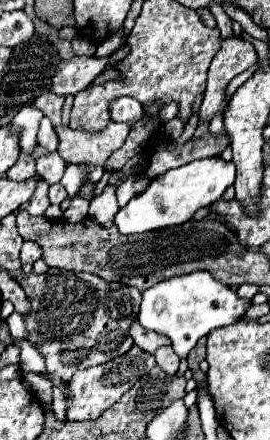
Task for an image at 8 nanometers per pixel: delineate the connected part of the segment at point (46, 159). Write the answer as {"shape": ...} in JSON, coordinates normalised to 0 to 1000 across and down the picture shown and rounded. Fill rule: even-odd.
{"shape":[[[185,345],[185,350],[156,350],[133,359],[133,391],[156,409],[170,409],[178,418],[207,418],[222,414],[230,395],[237,395],[244,368],[222,359],[215,345]]]}

